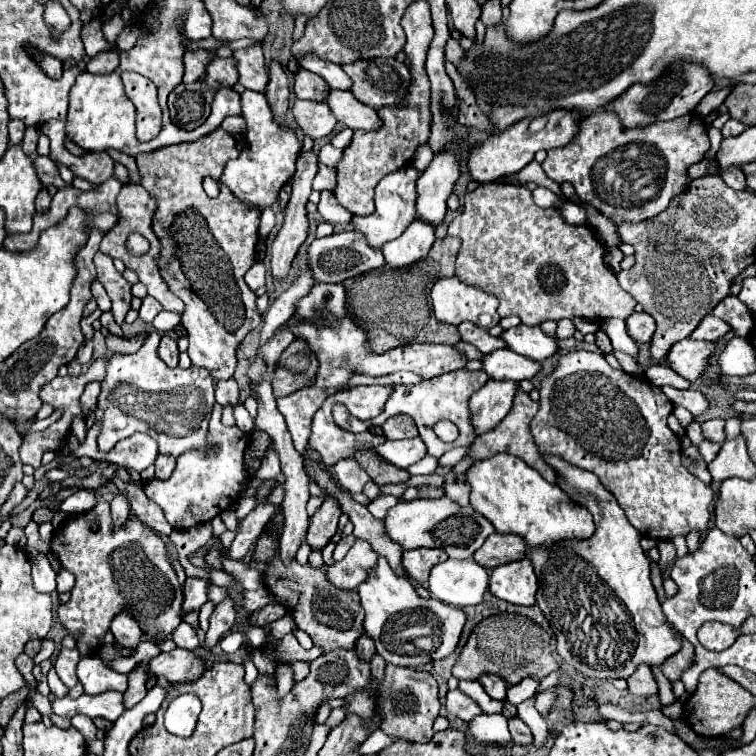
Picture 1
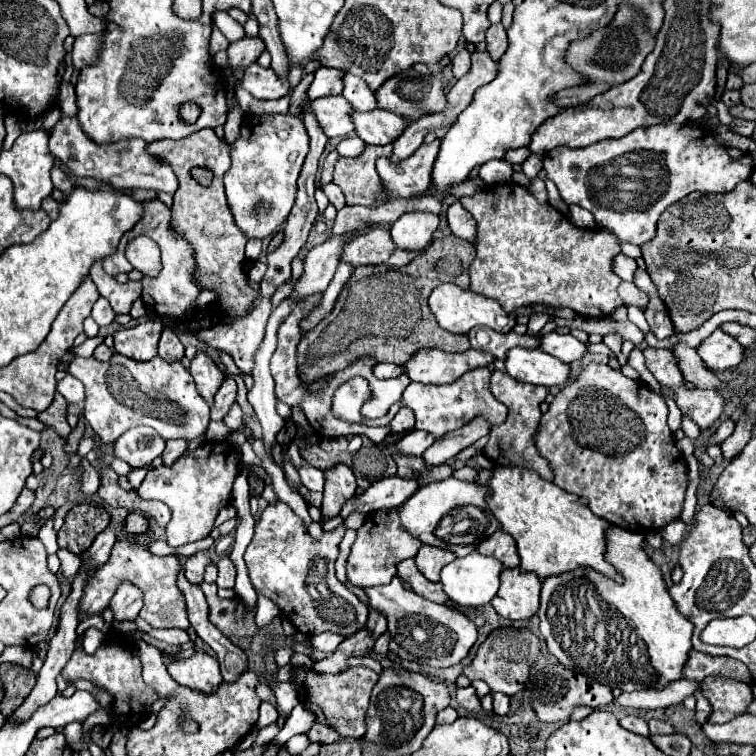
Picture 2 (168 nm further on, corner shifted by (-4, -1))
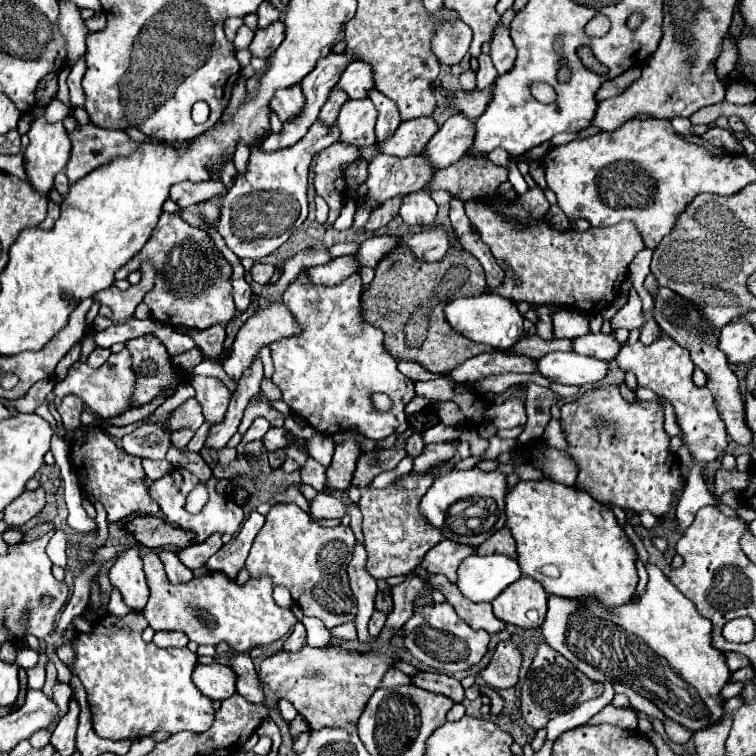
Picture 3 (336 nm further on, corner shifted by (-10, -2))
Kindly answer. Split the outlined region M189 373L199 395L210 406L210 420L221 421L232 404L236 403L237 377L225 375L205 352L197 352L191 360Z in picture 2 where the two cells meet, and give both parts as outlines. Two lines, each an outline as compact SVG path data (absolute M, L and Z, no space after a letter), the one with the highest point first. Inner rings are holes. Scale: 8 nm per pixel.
M197 352L197 356L191 360L189 373L193 377L199 395L212 406L215 394L227 375L205 352Z
M226 376L221 388L215 394L213 405L210 406L210 420L221 421L229 408L236 403L238 392L237 377Z

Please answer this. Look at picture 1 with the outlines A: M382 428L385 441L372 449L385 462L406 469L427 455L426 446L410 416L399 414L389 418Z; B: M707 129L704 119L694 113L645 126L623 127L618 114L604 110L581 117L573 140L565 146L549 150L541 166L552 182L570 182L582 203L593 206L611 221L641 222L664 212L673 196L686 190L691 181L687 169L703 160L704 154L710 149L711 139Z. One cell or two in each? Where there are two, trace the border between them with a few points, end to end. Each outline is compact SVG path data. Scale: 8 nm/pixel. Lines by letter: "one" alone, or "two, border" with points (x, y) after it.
A: two, border (418, 437), (401, 439), (385, 439)
B: one

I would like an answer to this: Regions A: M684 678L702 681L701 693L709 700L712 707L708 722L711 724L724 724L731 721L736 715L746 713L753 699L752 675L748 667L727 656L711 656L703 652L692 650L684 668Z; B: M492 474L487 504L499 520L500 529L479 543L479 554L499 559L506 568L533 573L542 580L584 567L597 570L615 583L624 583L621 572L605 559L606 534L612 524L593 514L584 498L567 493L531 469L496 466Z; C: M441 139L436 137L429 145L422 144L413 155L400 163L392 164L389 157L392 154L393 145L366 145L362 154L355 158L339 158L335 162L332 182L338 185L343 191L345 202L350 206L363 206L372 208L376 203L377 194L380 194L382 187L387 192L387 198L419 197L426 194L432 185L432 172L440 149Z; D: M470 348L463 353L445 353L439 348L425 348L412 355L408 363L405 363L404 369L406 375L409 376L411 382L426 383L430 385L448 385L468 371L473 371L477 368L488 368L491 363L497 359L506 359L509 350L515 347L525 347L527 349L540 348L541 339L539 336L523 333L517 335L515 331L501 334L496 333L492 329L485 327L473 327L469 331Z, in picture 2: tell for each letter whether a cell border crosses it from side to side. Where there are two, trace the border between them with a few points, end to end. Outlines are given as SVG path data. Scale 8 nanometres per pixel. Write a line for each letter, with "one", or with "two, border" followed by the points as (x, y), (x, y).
A: two, border (702, 681), (707, 676), (718, 674), (751, 683)
B: two, border (500, 529), (503, 529), (513, 539), (519, 556), (519, 567)
C: two, border (388, 158), (380, 156), (374, 163), (383, 186)
D: two, border (470, 348), (485, 350), (495, 358)

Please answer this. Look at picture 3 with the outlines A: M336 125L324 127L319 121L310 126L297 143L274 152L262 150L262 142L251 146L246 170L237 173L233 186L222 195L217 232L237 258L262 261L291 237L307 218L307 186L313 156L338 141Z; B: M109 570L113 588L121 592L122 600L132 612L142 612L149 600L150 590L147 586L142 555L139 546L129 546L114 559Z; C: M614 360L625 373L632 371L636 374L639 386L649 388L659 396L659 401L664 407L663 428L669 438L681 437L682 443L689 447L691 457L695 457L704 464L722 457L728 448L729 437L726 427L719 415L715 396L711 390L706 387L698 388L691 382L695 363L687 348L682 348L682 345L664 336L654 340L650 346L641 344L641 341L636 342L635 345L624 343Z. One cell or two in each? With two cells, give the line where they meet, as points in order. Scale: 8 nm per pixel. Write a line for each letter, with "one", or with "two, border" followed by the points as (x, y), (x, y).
A: one
B: one
C: two, border (659, 397), (664, 397), (672, 405), (675, 420), (680, 427), (680, 436)

